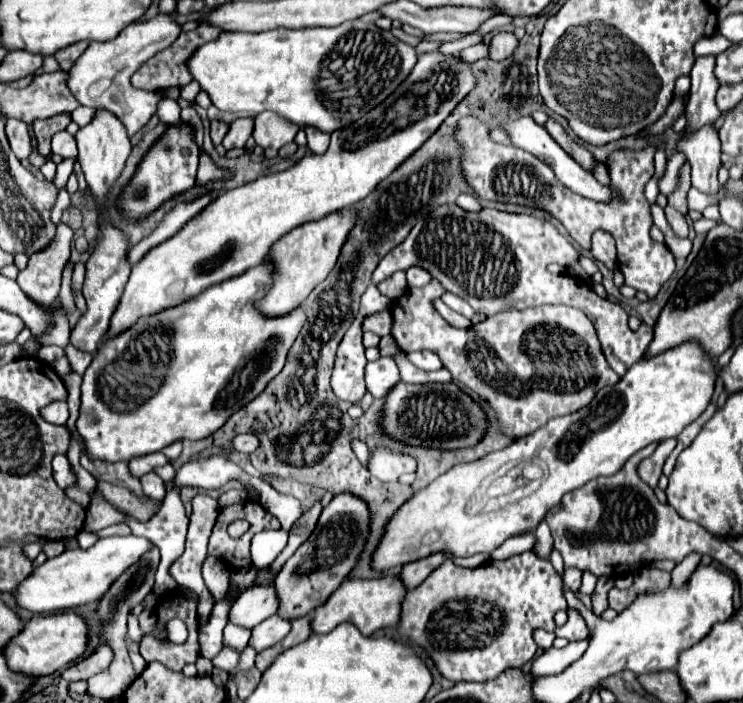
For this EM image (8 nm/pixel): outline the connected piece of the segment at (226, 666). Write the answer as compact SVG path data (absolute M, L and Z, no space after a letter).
M223 648L211 662L215 668L221 668L221 670L233 670L237 666L237 660L239 660L239 652L231 650L231 648Z

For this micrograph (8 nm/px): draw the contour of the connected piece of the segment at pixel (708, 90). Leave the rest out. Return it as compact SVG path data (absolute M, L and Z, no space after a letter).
M699 56L689 76L691 98L687 104L687 130L695 130L721 116L715 106L715 92L719 88L719 80L715 76L715 56Z

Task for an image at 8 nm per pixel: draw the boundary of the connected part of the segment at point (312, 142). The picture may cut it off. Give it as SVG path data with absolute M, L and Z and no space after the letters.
M307 126L305 132L307 132L307 148L311 150L311 153L322 155L327 152L330 143L330 134L321 132L321 130L315 128L315 126Z

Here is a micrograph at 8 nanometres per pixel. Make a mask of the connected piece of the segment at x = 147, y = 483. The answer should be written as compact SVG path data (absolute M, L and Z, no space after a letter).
M151 472L151 474L147 474L147 476L143 476L143 478L139 478L144 494L147 497L162 501L166 495L165 482L155 474L155 472Z

